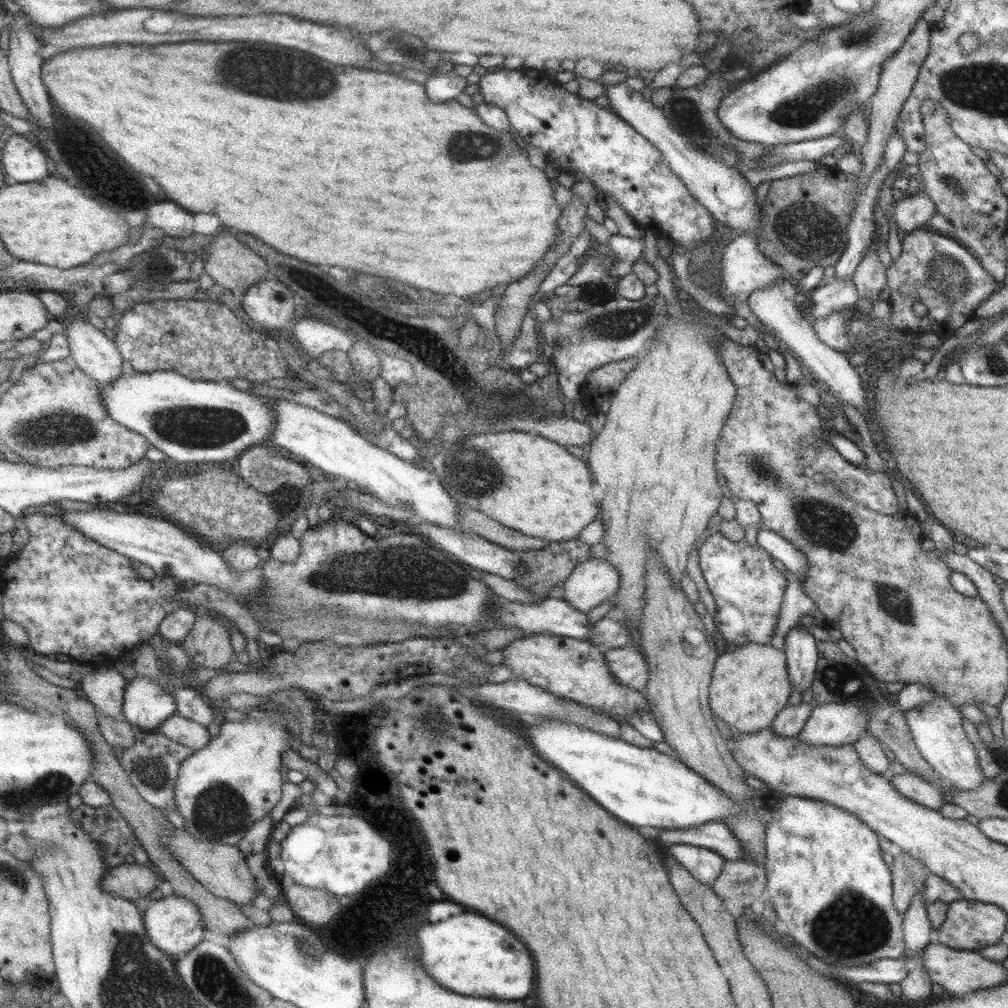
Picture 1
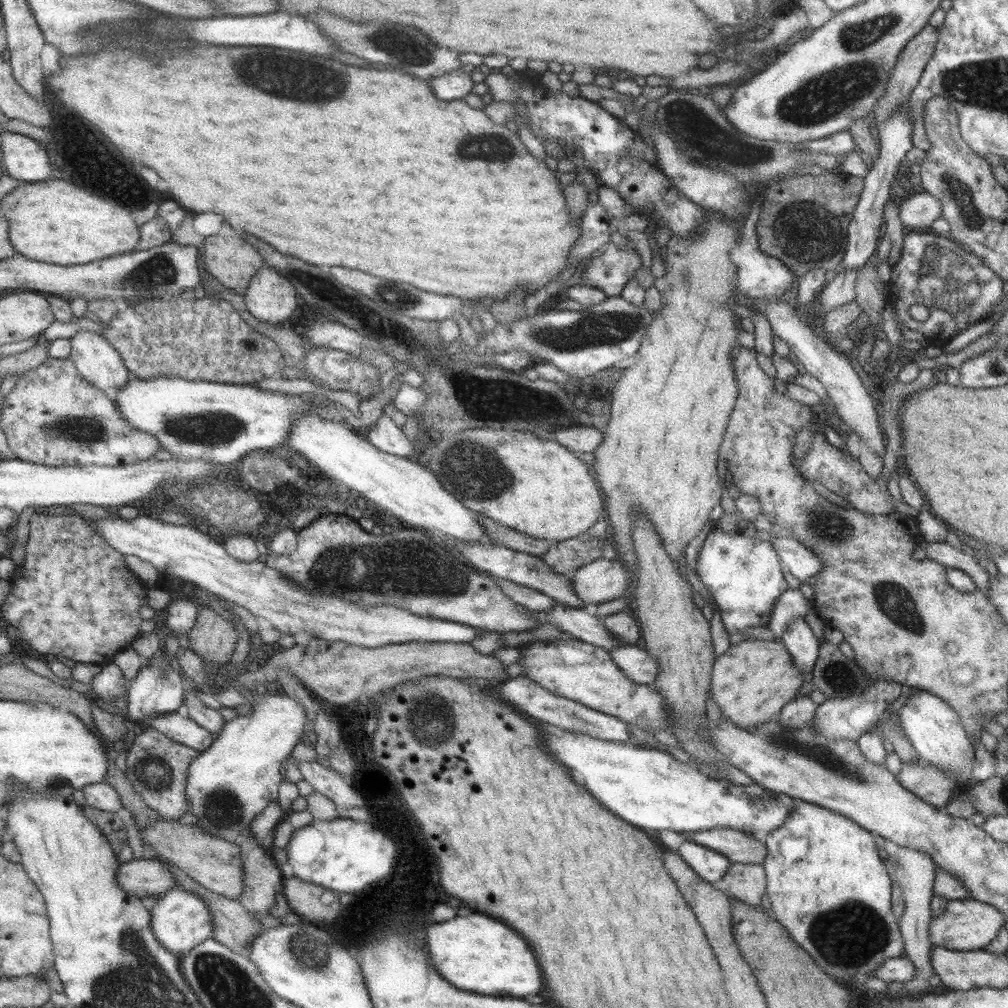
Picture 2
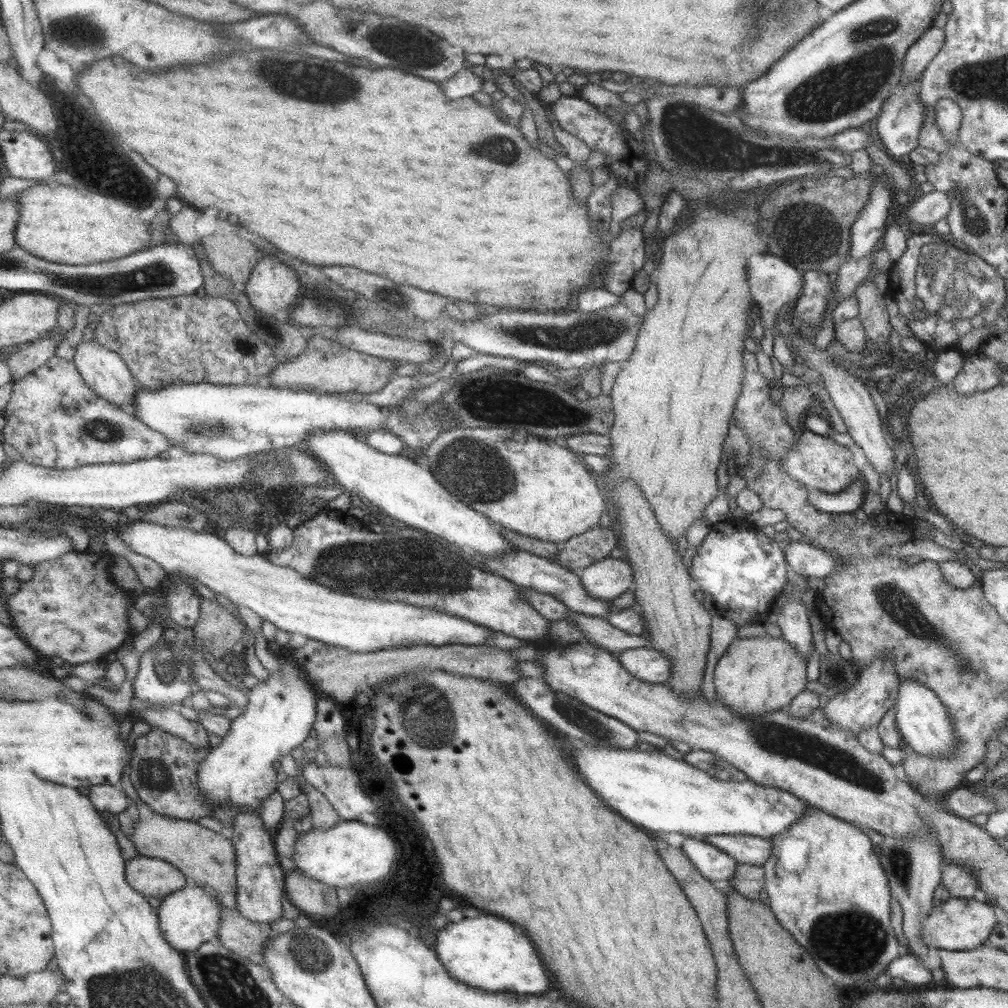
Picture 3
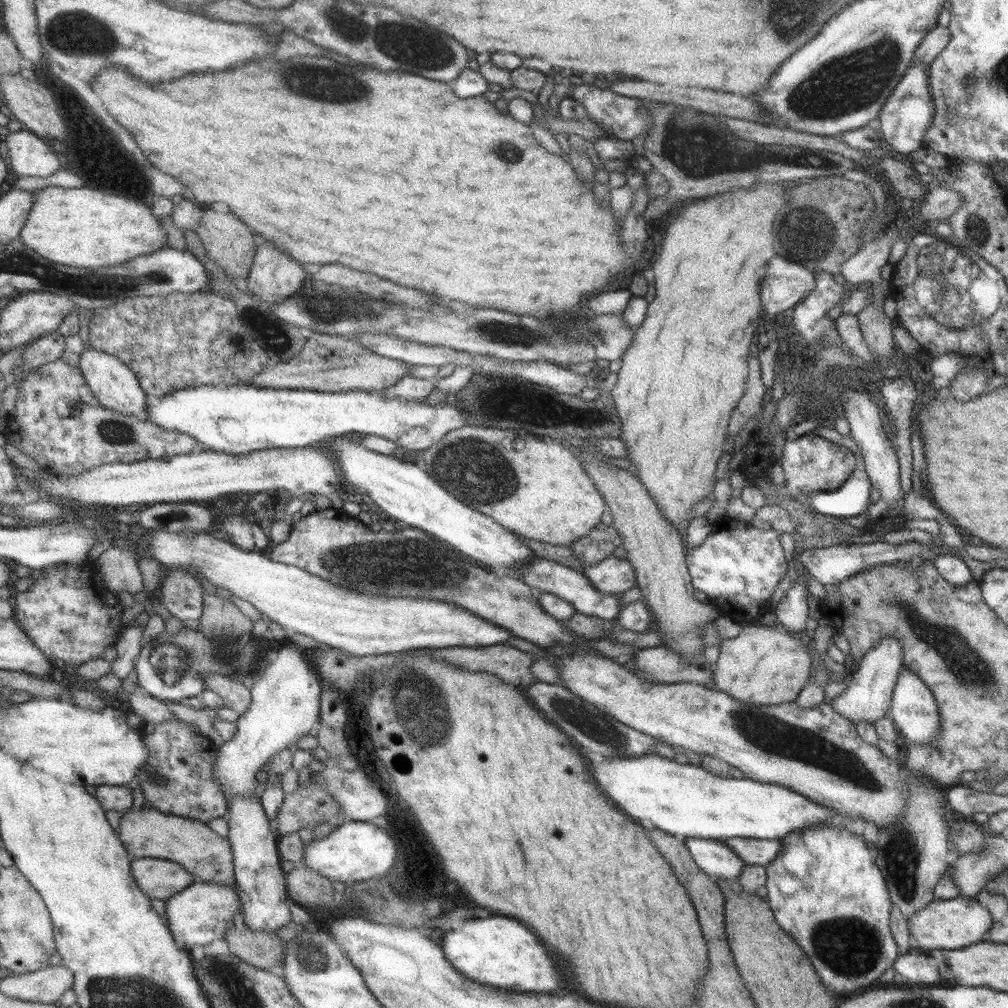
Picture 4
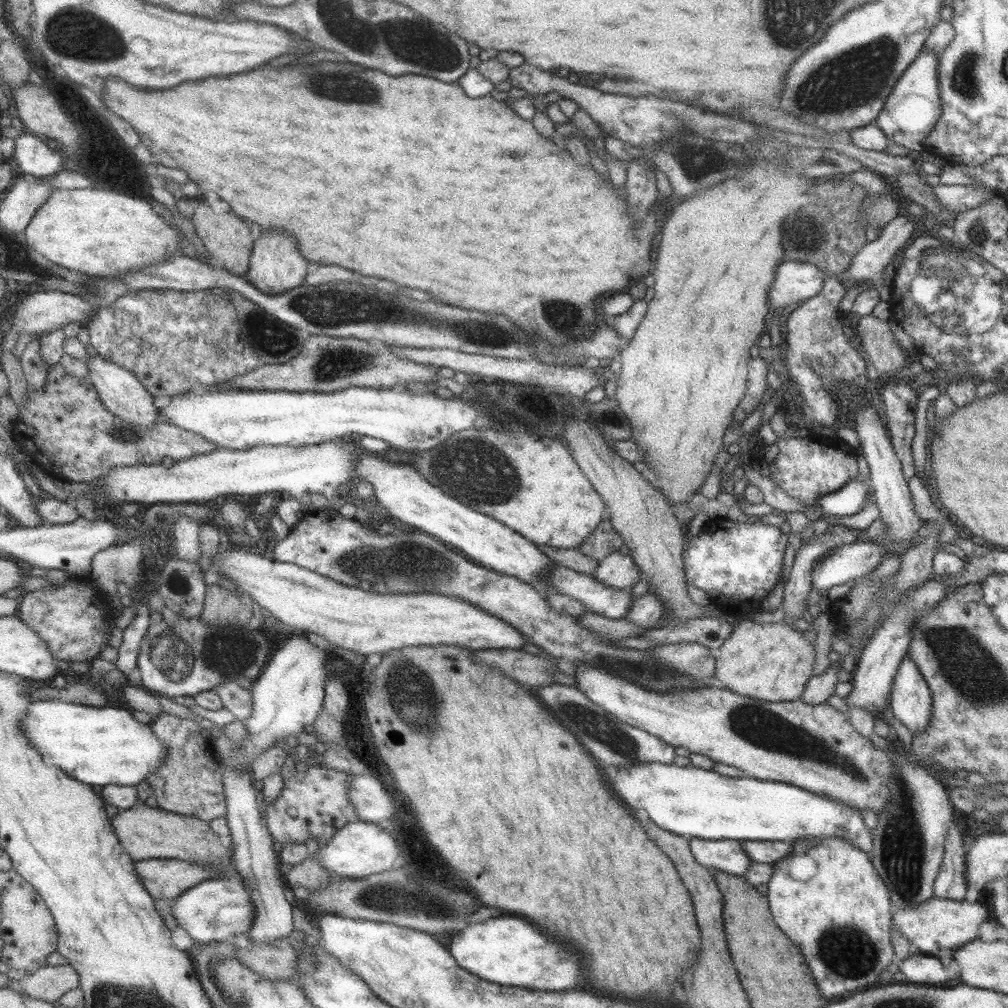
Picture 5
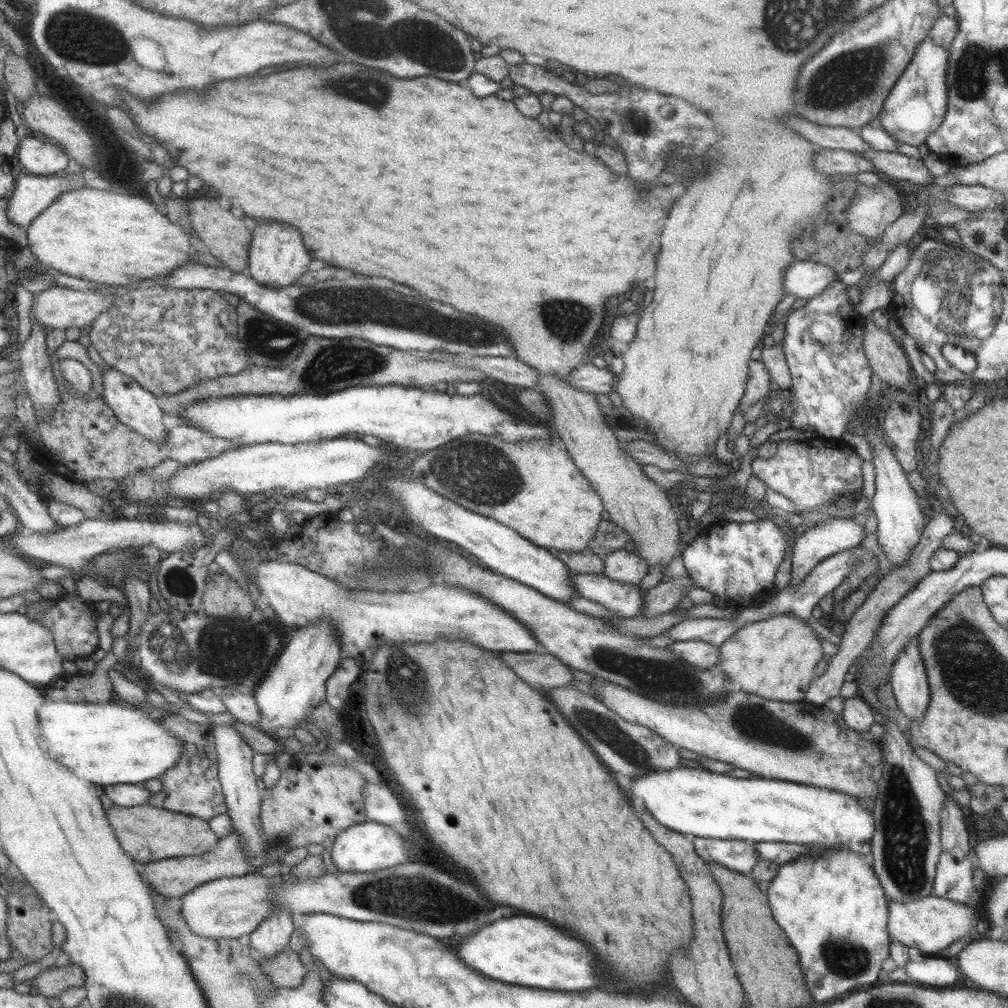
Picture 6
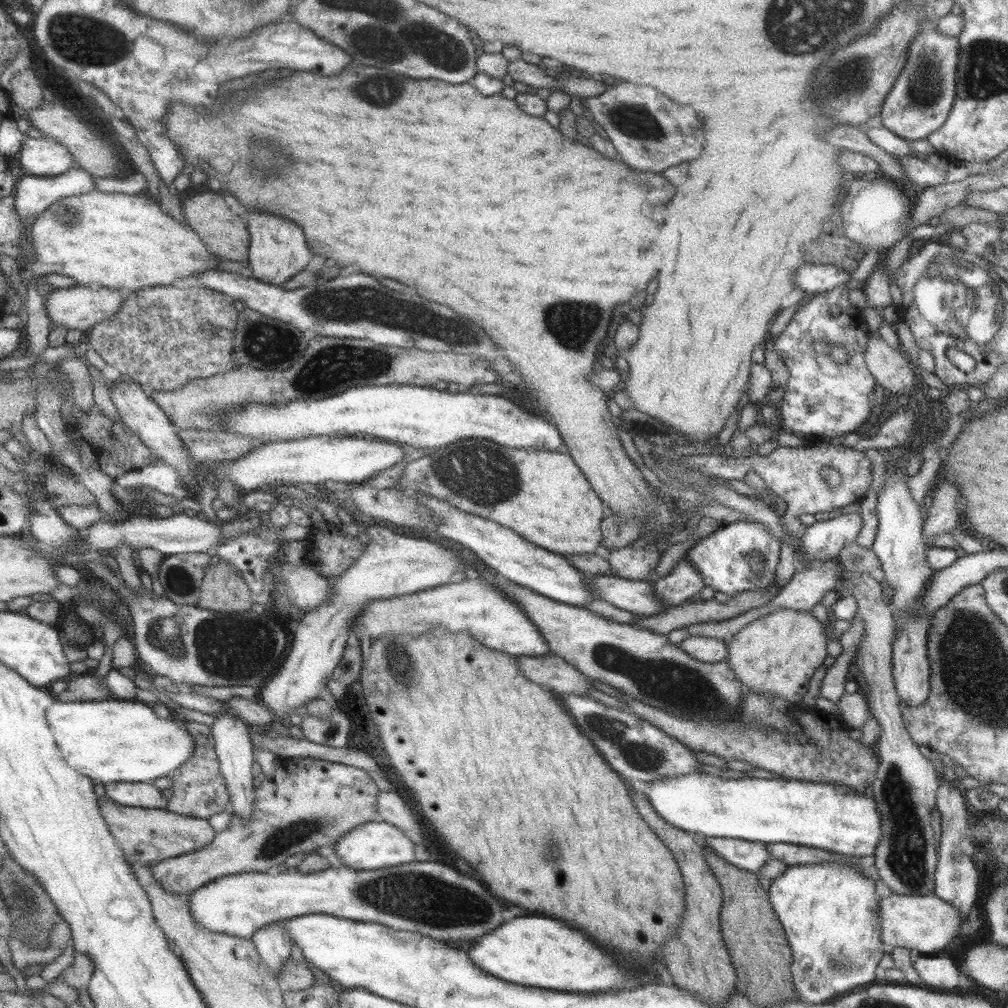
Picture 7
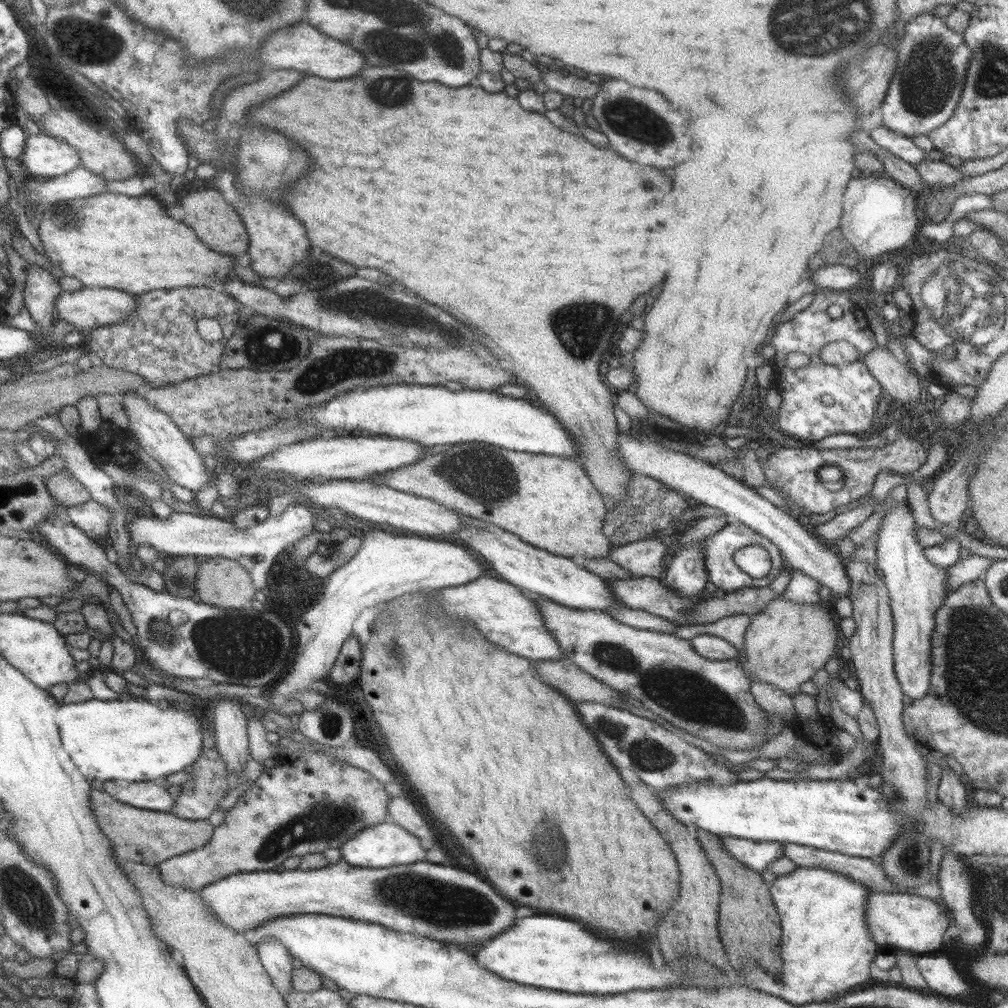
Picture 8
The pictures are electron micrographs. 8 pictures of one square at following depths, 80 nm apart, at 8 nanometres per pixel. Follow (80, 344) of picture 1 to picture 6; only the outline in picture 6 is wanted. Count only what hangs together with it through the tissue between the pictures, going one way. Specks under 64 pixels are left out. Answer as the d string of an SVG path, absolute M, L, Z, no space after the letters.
M109 366L104 370L101 369L101 371L102 401L113 411L115 418L150 441L162 443L166 431L161 423L163 410L159 409L155 403L156 396L147 392L138 382L135 382L135 379Z

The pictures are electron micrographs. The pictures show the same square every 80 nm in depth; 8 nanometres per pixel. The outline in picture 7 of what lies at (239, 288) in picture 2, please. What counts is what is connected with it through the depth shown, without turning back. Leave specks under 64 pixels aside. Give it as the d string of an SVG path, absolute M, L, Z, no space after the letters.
M214 187L210 192L195 194L184 201L182 208L186 222L189 222L189 228L196 232L207 251L221 260L231 260L231 262L246 265L248 245L251 239L245 221L238 215L232 214L230 208L225 204L224 194Z

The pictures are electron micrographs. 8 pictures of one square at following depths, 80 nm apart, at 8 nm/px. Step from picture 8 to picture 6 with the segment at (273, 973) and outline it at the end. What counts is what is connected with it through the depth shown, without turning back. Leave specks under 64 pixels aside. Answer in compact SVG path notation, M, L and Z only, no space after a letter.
M275 909L248 934L249 945L257 956L272 957L283 947L287 947L291 932L293 932L291 913Z

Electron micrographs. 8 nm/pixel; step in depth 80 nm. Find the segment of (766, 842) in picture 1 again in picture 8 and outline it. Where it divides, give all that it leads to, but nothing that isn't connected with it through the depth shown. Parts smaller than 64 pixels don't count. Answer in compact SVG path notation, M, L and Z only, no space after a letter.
M795 867L789 874L775 877L770 885L770 895L780 918L779 946L782 965L776 974L769 974L749 960L745 964L747 968L742 966L737 970L737 976L743 981L741 985L778 996L791 1004L823 1002L847 992L853 986L857 988L869 985L869 964L881 951L878 944L871 940L871 934L867 930L866 904L870 893L859 881L826 868Z

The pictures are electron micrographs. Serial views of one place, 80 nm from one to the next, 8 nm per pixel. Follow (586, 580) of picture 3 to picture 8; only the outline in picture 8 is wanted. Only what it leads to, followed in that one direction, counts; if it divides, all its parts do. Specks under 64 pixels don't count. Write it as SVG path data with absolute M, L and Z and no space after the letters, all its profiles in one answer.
M666 535L628 542L627 544L612 547L607 556L635 577L651 577L661 579L661 560L665 550L671 544L671 538Z

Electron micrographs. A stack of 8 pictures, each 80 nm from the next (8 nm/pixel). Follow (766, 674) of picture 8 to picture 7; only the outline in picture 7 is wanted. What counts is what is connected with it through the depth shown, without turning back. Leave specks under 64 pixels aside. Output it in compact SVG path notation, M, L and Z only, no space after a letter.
M778 608L755 618L725 641L725 663L745 690L798 704L815 670L828 661L825 644L829 637L829 626L821 624L810 612Z

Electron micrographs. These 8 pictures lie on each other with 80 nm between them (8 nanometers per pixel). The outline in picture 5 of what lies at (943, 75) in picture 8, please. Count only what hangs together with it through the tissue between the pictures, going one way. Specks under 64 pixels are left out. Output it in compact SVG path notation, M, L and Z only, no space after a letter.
M922 48L915 60L907 66L907 70L900 74L897 82L892 86L891 92L883 103L883 108L875 119L880 131L888 140L907 148L913 153L926 149L925 137L931 132L933 125L941 114L937 63L938 53Z

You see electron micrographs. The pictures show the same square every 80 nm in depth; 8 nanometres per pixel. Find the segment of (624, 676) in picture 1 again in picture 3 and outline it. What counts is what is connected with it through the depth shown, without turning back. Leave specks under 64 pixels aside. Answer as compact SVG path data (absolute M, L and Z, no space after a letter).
M647 647L623 650L615 658L633 678L648 684L665 683L671 673L667 656Z

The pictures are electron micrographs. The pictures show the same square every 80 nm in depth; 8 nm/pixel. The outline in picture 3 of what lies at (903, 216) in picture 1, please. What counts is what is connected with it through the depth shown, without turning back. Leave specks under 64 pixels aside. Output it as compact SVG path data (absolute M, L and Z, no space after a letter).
M937 191L928 194L916 192L906 204L905 210L909 221L932 226L934 222L946 218L949 212L949 197Z

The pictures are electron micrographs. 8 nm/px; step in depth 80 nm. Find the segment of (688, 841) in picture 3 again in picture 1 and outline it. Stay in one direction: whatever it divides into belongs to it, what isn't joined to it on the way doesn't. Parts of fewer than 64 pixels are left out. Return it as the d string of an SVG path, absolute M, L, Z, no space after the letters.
M670 844L667 854L683 866L695 880L705 885L712 884L724 863L724 858L715 854L715 851L690 844Z

